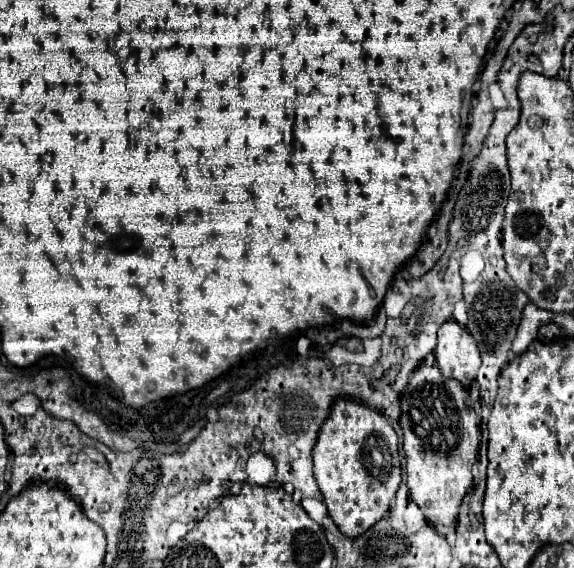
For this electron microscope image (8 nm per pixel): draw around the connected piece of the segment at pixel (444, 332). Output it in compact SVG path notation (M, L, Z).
M446 322L440 326L434 356L440 372L458 380L464 384L464 388L476 380L476 372L480 368L480 352L472 336L460 324Z

